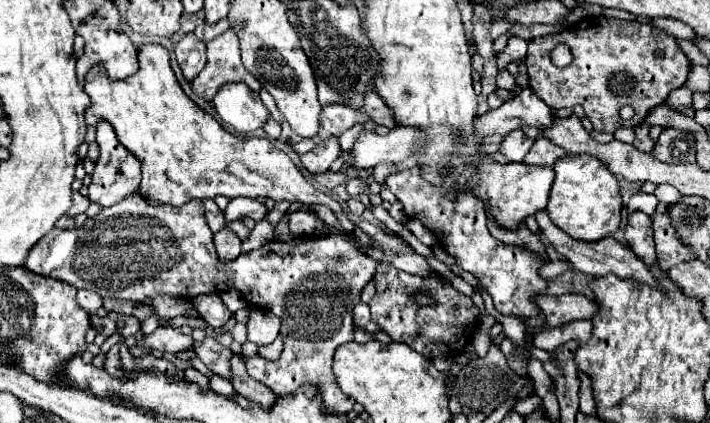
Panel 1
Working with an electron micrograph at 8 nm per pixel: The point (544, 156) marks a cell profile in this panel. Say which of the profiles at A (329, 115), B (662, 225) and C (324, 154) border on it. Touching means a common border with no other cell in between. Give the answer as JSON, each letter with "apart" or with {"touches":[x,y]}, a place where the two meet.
{"A":"apart","B":"apart","C":"apart"}

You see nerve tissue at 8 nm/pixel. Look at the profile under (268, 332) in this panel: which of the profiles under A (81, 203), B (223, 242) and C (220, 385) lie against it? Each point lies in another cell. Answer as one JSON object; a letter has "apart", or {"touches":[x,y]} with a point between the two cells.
{"A":"apart","B":"apart","C":"apart"}

